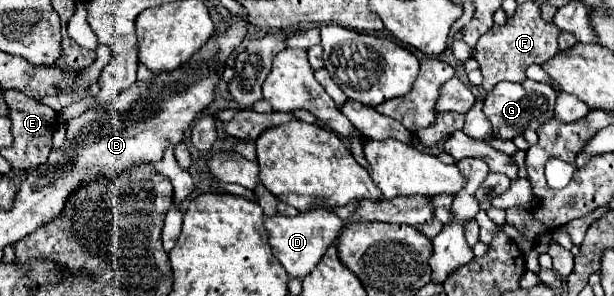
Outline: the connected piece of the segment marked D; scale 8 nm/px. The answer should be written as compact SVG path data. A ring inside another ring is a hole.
M318 205L314 211L308 211L296 217L284 217L284 215L264 217L264 227L270 233L272 253L280 261L280 265L286 269L288 277L304 279L304 275L308 275L320 263L324 251L336 243L340 229L344 227L344 221L336 217L332 209Z

